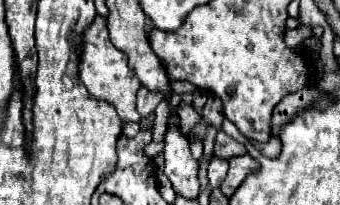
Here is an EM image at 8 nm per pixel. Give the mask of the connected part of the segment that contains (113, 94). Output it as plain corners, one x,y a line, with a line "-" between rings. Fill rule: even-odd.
96,16
94,22
84,30
80,36
80,80
88,88
90,96
96,100
104,100
112,104
120,116
122,122
140,122
140,114
136,112
136,92
140,88
140,80
134,76
134,72
128,66
128,56
120,52
108,38
108,26
104,16

